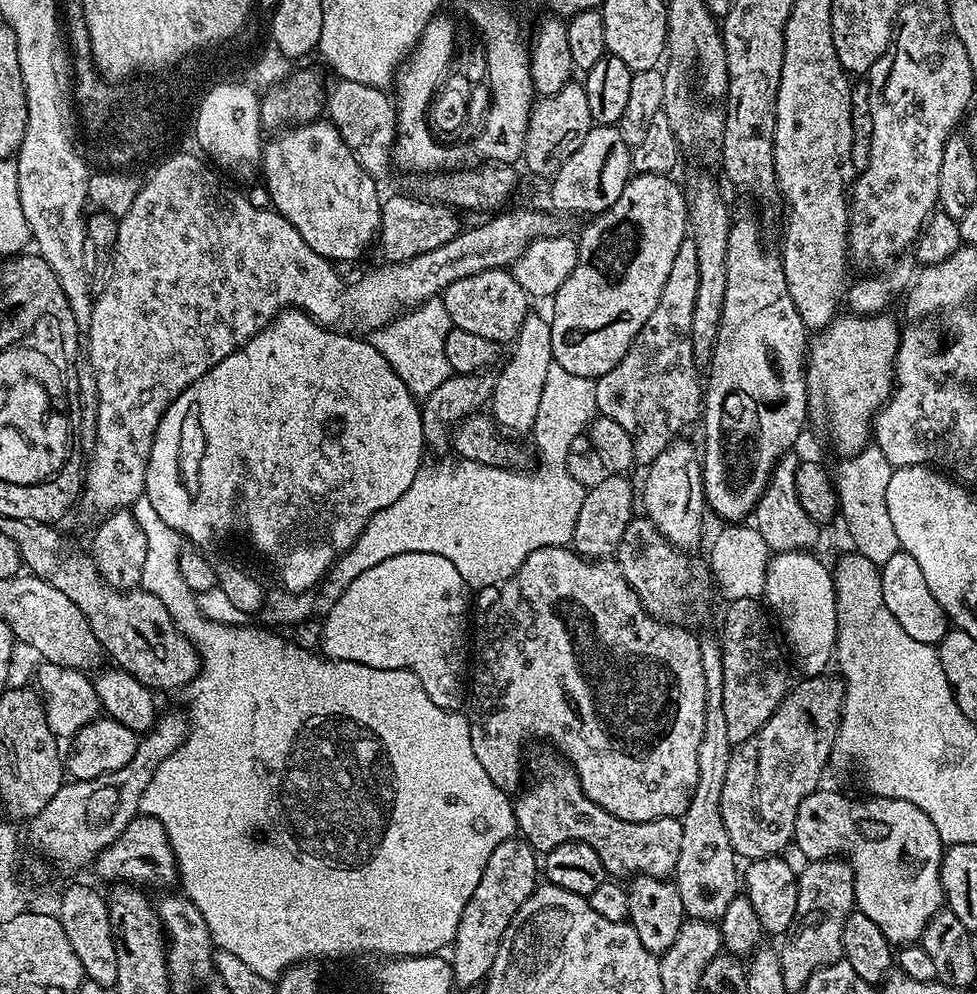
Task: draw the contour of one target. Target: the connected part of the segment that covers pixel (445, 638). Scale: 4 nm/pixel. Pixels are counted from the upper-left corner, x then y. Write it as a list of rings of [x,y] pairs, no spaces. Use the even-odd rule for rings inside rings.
[[[425,552],[392,555],[390,558],[378,562],[378,566],[370,566],[370,570],[362,570],[362,574],[358,574],[358,578],[354,578],[354,582],[350,582],[350,586],[346,586],[337,595],[340,597],[333,602],[332,609],[329,610],[328,617],[324,620],[324,633],[320,636],[320,644],[324,647],[322,649],[323,655],[329,660],[349,660],[371,668],[407,669],[408,671],[413,671],[420,685],[426,690],[428,697],[439,708],[449,710],[463,709],[464,678],[466,680],[470,674],[470,638],[468,635],[470,596],[468,600],[468,595],[470,594],[465,580],[458,573],[458,568],[448,558],[438,554],[426,554]]]

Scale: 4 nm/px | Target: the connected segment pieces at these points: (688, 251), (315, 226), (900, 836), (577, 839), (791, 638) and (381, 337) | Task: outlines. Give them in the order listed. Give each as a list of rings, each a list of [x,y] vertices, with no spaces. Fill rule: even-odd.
[[[686,238],[682,246],[678,246],[678,255],[670,265],[670,275],[666,277],[666,286],[662,286],[662,298],[658,298],[658,306],[654,306],[654,314],[646,318],[646,326],[638,330],[630,350],[606,374],[602,374],[594,384],[596,389],[596,407],[610,410],[614,422],[630,434],[632,443],[636,445],[636,459],[640,462],[651,462],[658,458],[664,450],[672,445],[673,440],[681,435],[683,428],[697,423],[702,412],[702,384],[696,381],[698,365],[694,358],[692,339],[690,338],[690,321],[694,319],[694,298],[698,295],[698,250],[691,238]]]
[[[320,118],[315,122],[300,122],[295,126],[288,126],[279,134],[273,135],[272,140],[263,145],[262,148],[262,183],[268,189],[268,198],[271,207],[279,212],[281,216],[285,216],[294,226],[294,230],[298,230],[298,234],[306,242],[306,246],[310,246],[310,250],[314,250],[319,256],[324,256],[328,261],[335,262],[338,260],[350,260],[353,262],[359,261],[359,256],[373,247],[374,241],[377,239],[380,231],[380,206],[382,203],[382,195],[376,189],[378,180],[371,176],[366,169],[359,164],[355,154],[344,144],[344,140],[339,134],[339,130],[327,119]]]
[[[817,790],[812,792],[802,802],[802,806],[798,806],[798,818],[794,818],[794,830],[792,831],[792,840],[806,854],[806,858],[810,860],[830,860],[833,858],[843,858],[852,865],[852,871],[858,877],[858,895],[856,898],[856,908],[862,914],[866,914],[866,918],[870,918],[870,922],[874,922],[878,926],[878,930],[882,930],[882,934],[886,934],[888,943],[893,946],[903,946],[905,944],[917,943],[923,937],[924,927],[930,922],[930,918],[934,918],[936,912],[941,911],[945,907],[944,891],[942,890],[942,882],[940,881],[940,867],[942,866],[942,858],[946,851],[946,845],[941,840],[938,830],[934,830],[934,822],[930,822],[930,818],[926,814],[922,814],[922,810],[918,810],[916,806],[905,800],[895,800],[894,798],[886,798],[885,796],[872,796],[864,800],[861,804],[855,804],[848,797],[843,796],[840,792],[824,792],[825,790]]]
[[[544,746],[532,756],[532,776],[536,781],[514,800],[516,827],[529,848],[546,854],[563,844],[585,844],[602,858],[605,873],[612,878],[671,877],[678,862],[683,826],[675,816],[650,822],[626,822],[602,810],[586,798],[572,765],[551,747]]]
[[[806,550],[799,552],[775,553],[768,563],[767,576],[764,579],[763,595],[767,605],[778,614],[784,634],[790,644],[789,651],[793,652],[796,664],[803,677],[823,675],[828,664],[831,665],[835,655],[837,636],[837,606],[836,606],[836,585],[832,580],[831,569],[828,569]]]
[[[443,299],[425,300],[416,308],[409,308],[403,314],[397,315],[370,336],[370,342],[390,362],[390,366],[402,378],[402,382],[413,396],[423,398],[430,395],[446,378],[453,375],[450,362],[446,358],[446,338],[453,329],[450,314],[446,314]]]

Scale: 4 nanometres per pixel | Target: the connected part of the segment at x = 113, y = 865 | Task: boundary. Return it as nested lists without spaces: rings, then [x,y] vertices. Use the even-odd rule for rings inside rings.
[[[139,813],[124,828],[118,840],[106,847],[91,864],[90,871],[100,882],[108,880],[136,884],[160,884],[165,878],[173,877],[175,860],[169,846],[165,827],[156,816]],[[144,883],[144,884],[143,884]]]

